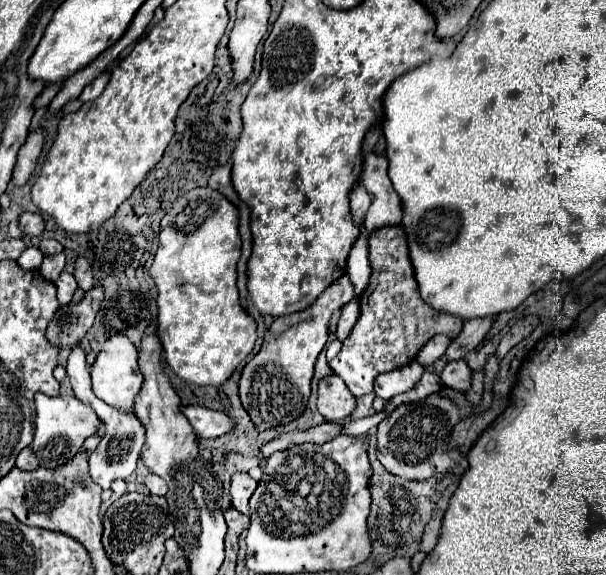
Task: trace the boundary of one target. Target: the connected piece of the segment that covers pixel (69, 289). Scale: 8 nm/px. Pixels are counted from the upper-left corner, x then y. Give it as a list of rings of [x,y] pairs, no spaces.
[[[60,273],[60,277],[56,279],[56,287],[58,287],[58,301],[60,301],[60,305],[66,305],[66,303],[70,303],[72,301],[72,295],[74,295],[74,291],[76,291],[76,279],[74,279],[74,275],[72,273]]]

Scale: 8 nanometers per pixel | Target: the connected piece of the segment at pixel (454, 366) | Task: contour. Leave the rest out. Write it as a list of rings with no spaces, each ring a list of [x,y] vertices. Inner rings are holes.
[[[458,359],[458,361],[450,361],[444,367],[440,379],[444,385],[448,385],[452,389],[466,391],[470,387],[470,381],[472,381],[472,371],[468,369],[468,365],[462,359]]]

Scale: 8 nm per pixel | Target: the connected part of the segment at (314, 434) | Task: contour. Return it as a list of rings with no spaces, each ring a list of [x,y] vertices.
[[[322,423],[318,427],[312,427],[308,431],[296,431],[296,433],[288,433],[288,435],[280,435],[278,439],[266,443],[262,447],[264,457],[270,457],[274,451],[280,449],[288,449],[290,445],[300,445],[300,443],[326,443],[332,441],[336,435],[342,435],[344,423]]]

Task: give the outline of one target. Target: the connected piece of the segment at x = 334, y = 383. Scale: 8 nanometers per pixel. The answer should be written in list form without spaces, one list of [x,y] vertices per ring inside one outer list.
[[[338,375],[320,379],[318,383],[318,411],[326,421],[344,421],[354,411],[356,399]]]

